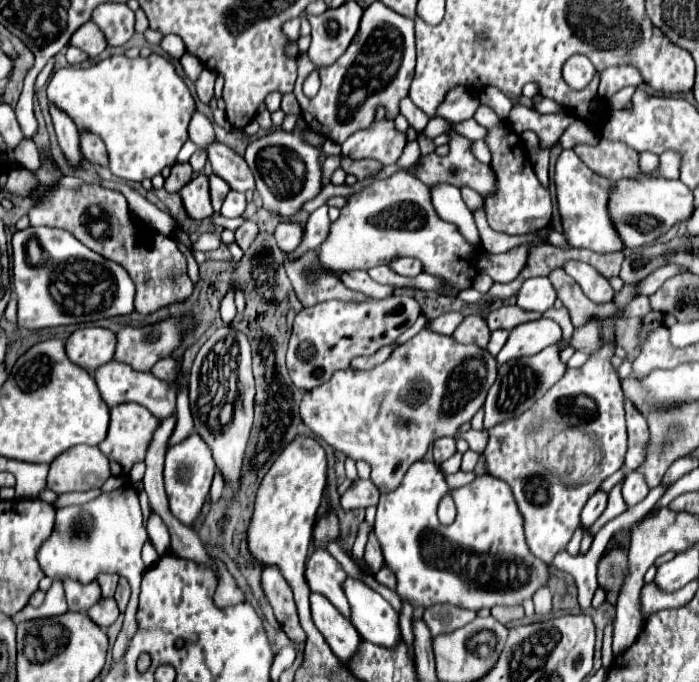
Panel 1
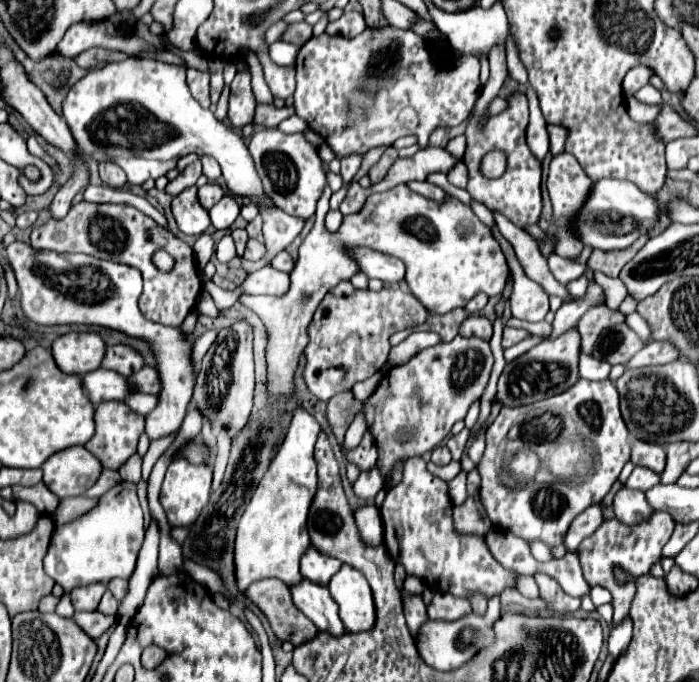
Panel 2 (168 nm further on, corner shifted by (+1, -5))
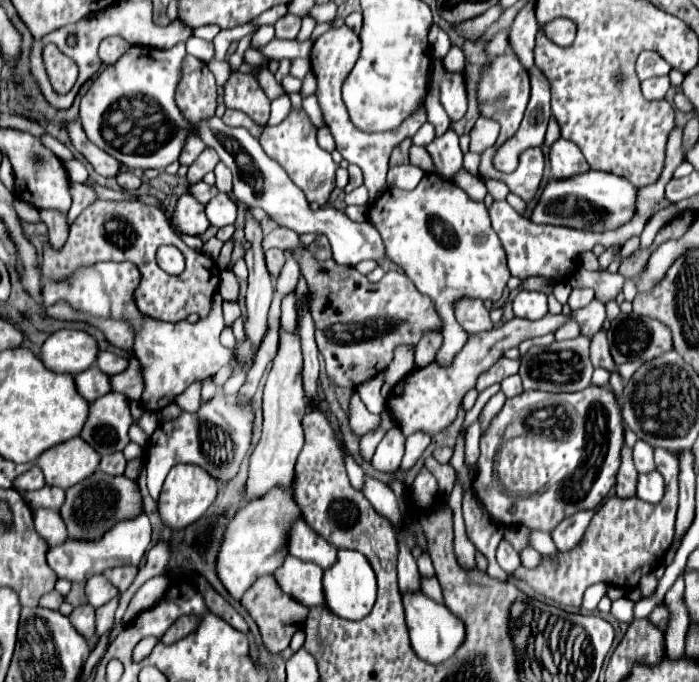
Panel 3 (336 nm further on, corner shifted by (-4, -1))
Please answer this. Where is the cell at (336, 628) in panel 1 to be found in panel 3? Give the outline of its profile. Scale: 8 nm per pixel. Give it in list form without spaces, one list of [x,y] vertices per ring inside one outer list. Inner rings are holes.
[[[286,556],[282,566],[274,570],[274,578],[282,592],[292,596],[304,606],[320,606],[324,604],[322,590],[322,574],[324,570],[314,562],[302,562],[294,556]]]

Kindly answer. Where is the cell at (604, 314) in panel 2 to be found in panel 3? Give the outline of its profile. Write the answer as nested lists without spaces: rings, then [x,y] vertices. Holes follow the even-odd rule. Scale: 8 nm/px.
[[[600,330],[600,332],[594,334],[592,346],[590,346],[590,358],[592,358],[594,368],[604,368],[608,372],[616,372],[616,364],[612,360],[612,354],[610,354],[604,330]]]

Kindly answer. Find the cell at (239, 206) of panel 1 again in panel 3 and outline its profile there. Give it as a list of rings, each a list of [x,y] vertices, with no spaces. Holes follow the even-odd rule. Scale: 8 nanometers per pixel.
[[[218,194],[206,206],[206,216],[212,226],[222,228],[226,224],[234,224],[236,220],[236,202],[228,194]]]

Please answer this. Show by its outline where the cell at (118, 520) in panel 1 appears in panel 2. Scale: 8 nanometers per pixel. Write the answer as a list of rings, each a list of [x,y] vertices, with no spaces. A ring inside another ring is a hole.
[[[119,482],[113,486],[89,514],[67,522],[65,526],[55,526],[51,546],[43,560],[45,572],[71,592],[77,586],[89,586],[95,582],[109,584],[113,578],[129,580],[135,572],[137,556],[145,540],[143,510],[137,498],[137,488],[131,482]]]

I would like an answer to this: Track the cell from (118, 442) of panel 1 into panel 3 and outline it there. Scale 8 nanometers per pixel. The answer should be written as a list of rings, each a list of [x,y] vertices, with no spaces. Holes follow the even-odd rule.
[[[108,392],[90,404],[80,438],[102,456],[114,454],[124,450],[124,446],[130,442],[130,424],[132,414],[128,398],[118,392]]]

